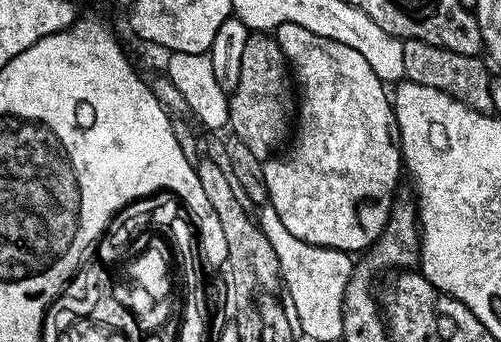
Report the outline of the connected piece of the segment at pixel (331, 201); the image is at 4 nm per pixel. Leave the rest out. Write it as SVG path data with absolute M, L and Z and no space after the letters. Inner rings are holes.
M289 22L277 26L274 37L288 61L298 91L298 117L294 122L292 147L290 142L287 149L264 162L267 205L278 212L289 232L306 244L349 252L367 251L382 236L401 185L400 129L393 99L389 91L388 94L384 91L387 90L385 83L376 77L366 56L350 48L350 44L338 44L338 40L318 36L318 32L302 28L302 24Z

